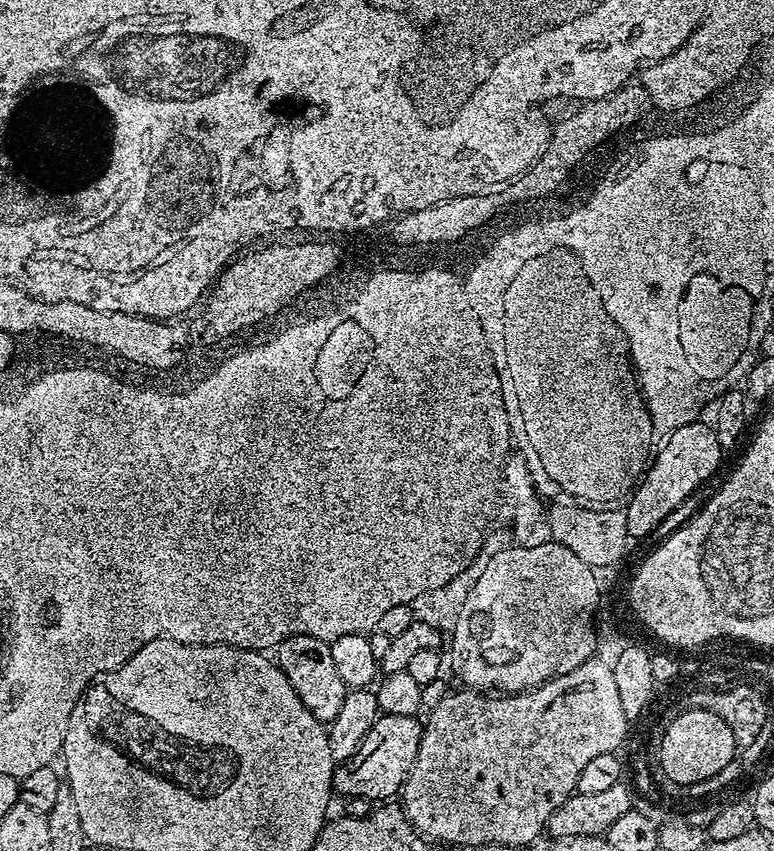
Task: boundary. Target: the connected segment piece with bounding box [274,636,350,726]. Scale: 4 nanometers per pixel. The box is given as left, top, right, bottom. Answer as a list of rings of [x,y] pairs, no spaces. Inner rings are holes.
[[[291,636],[274,649],[276,665],[286,674],[290,686],[294,686],[294,694],[302,698],[302,706],[314,714],[320,723],[327,726],[334,718],[338,718],[338,712],[342,710],[342,702],[350,691],[342,682],[338,669],[334,667],[334,657],[330,654],[331,643],[309,636]]]

